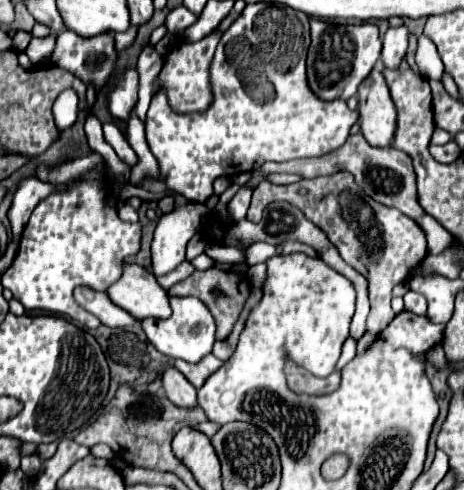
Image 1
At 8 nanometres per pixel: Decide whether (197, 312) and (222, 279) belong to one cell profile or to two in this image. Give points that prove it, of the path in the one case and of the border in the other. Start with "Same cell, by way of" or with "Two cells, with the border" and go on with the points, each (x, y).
Two cells, with the border (169, 296), (196, 297), (202, 300), (202, 302), (204, 302), (204, 304), (208, 307), (208, 310), (212, 313), (212, 316), (215, 320), (215, 341)

